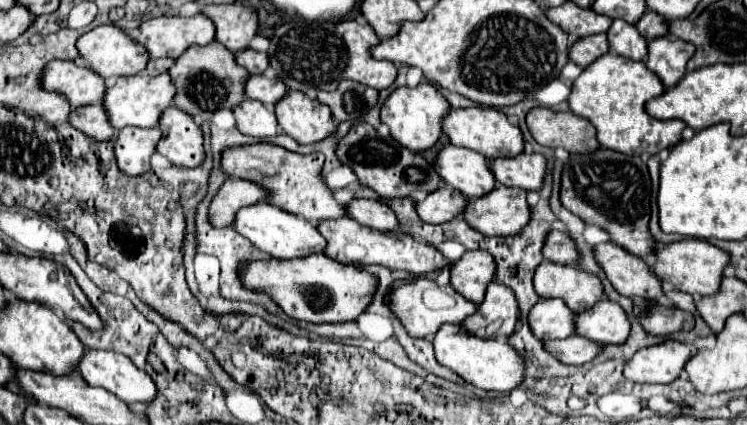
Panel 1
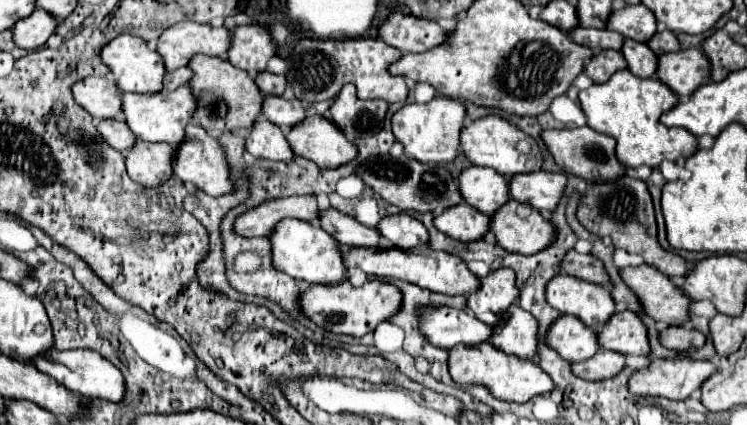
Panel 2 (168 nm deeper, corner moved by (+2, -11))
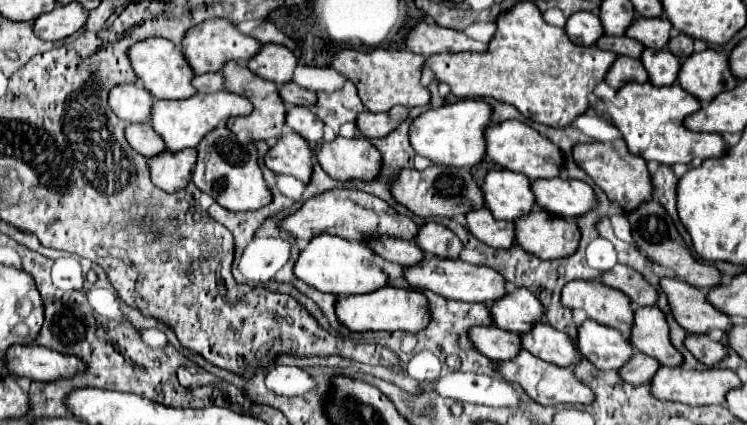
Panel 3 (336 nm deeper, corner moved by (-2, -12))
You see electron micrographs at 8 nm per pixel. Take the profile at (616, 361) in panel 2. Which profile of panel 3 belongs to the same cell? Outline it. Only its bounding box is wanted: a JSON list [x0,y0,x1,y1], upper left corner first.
[619,354,661,384]

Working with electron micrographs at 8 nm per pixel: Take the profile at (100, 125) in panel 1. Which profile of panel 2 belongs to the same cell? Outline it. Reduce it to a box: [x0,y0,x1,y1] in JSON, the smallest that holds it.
[97,119,137,151]

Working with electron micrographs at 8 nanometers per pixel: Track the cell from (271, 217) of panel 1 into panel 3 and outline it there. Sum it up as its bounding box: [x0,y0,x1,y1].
[295,236,387,296]

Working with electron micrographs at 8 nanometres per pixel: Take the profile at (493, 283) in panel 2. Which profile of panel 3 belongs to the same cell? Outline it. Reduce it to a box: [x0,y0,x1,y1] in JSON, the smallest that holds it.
[491,288,545,334]

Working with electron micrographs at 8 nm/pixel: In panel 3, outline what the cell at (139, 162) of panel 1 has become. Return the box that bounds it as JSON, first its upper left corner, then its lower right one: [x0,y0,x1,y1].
[149,148,197,192]

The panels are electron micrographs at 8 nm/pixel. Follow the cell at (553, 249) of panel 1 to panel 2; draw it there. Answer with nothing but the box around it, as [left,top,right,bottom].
[561,249,609,283]

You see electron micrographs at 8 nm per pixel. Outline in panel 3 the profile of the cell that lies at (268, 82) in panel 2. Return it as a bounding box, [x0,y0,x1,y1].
[279,82,317,108]

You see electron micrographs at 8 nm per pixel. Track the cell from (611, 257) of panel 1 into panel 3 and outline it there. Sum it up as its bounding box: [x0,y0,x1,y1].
[661,278,731,334]

